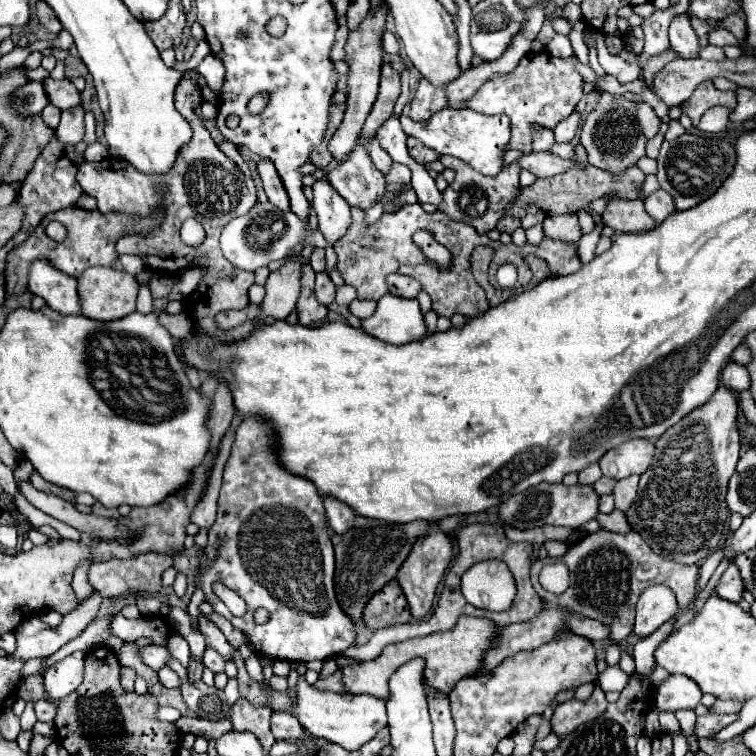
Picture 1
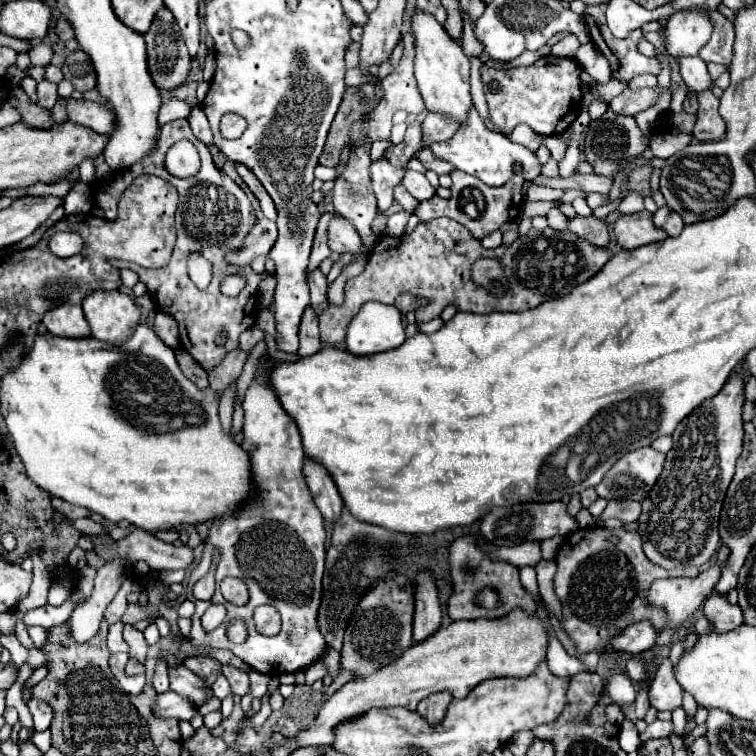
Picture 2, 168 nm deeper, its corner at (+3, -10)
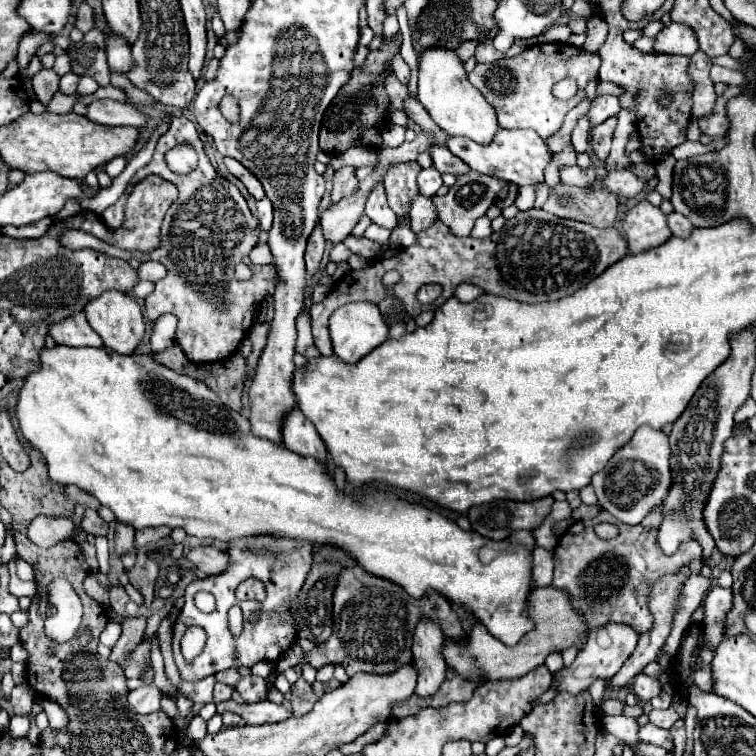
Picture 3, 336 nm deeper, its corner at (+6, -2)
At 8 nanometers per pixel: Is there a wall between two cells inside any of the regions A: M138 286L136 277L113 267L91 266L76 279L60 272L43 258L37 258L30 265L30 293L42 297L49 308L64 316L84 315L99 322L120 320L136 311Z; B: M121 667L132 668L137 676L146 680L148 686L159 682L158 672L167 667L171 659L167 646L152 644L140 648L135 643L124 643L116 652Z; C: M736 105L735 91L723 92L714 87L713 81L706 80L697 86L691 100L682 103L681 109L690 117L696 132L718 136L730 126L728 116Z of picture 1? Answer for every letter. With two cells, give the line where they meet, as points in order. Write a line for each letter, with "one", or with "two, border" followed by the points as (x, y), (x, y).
A: two, border (77, 279), (77, 293), (82, 314)
B: two, border (140, 648), (138, 655), (142, 662), (157, 673)
C: two, border (730, 111), (722, 105), (710, 107), (701, 116), (694, 128)

